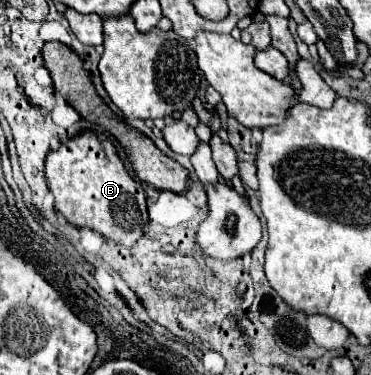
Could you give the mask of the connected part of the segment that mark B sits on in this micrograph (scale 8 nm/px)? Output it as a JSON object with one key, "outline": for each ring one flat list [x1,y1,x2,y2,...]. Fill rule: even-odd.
{"outline":[[85,130,63,142,57,150,51,150,45,160,45,174,49,190,55,196,55,208,77,228,91,228,105,238,131,248,143,236,143,224,149,220,145,192,135,182,117,148,105,134]]}

